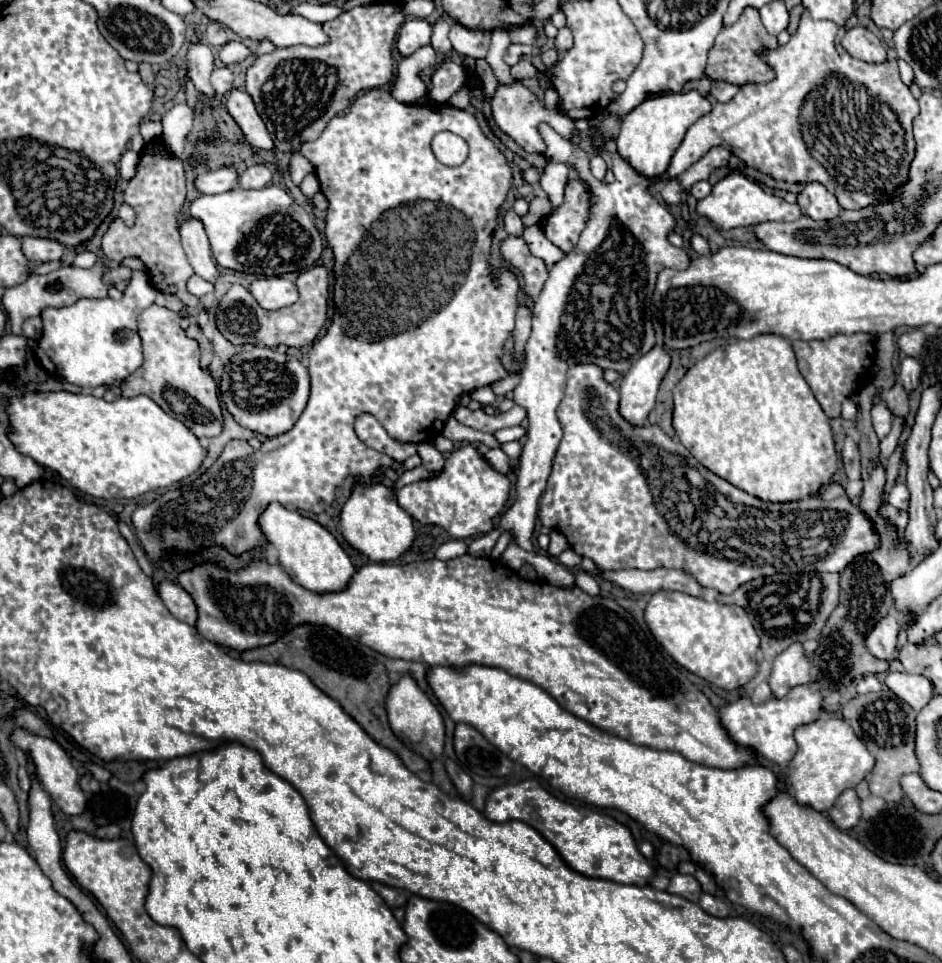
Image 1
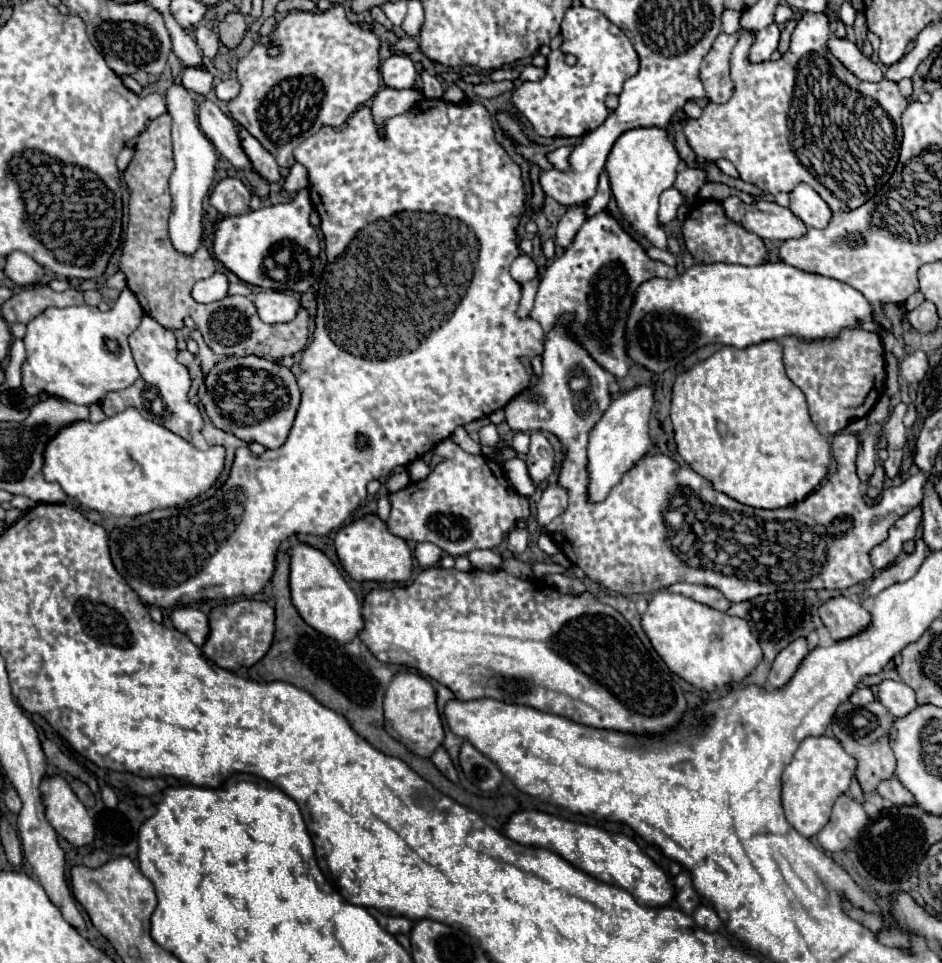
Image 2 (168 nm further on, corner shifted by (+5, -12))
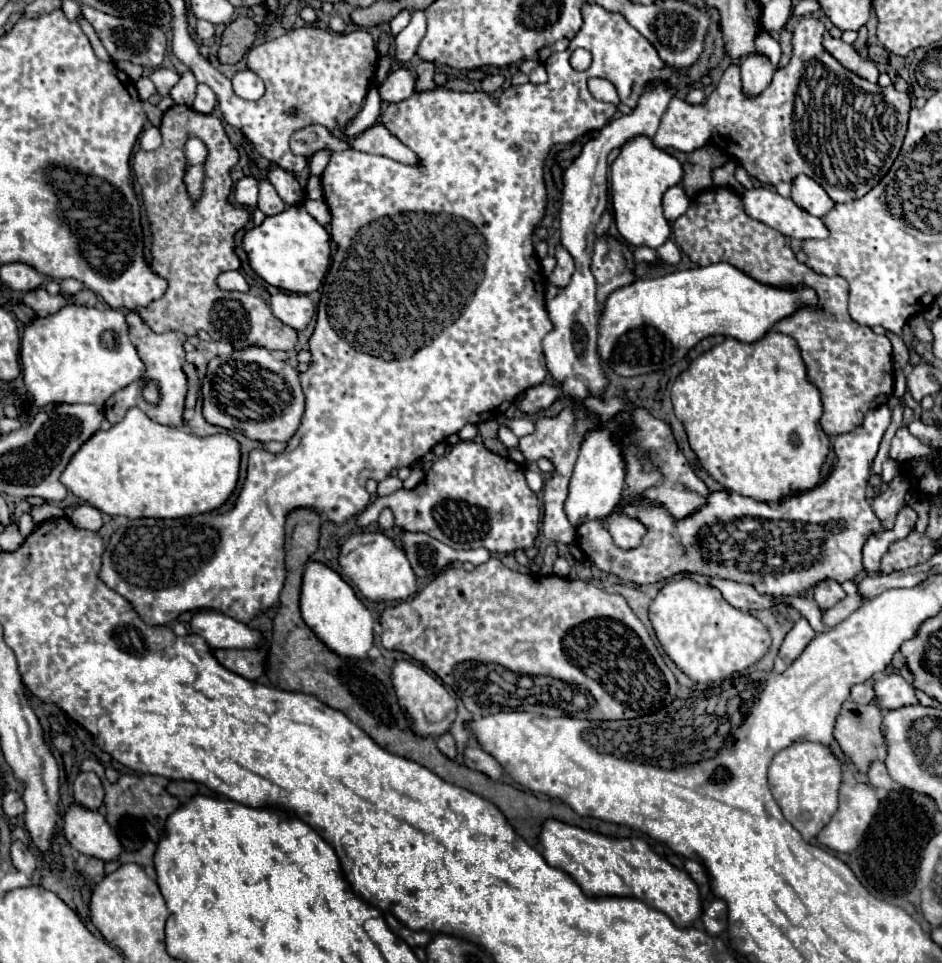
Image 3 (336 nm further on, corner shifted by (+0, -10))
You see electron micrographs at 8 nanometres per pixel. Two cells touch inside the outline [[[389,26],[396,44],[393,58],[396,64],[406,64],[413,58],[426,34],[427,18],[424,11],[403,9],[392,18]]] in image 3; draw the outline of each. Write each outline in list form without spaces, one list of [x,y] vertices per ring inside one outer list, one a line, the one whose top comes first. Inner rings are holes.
[[[403,9],[397,16],[394,16],[394,18],[392,18],[392,21],[389,24],[390,35],[392,39],[394,39],[395,36],[397,36],[397,34],[399,34],[400,31],[402,31],[402,29],[408,25],[410,20],[411,11],[407,9]]]
[[[422,10],[411,11],[411,20],[408,25],[395,36],[396,53],[393,56],[396,64],[408,63],[424,39],[427,31],[427,18]]]

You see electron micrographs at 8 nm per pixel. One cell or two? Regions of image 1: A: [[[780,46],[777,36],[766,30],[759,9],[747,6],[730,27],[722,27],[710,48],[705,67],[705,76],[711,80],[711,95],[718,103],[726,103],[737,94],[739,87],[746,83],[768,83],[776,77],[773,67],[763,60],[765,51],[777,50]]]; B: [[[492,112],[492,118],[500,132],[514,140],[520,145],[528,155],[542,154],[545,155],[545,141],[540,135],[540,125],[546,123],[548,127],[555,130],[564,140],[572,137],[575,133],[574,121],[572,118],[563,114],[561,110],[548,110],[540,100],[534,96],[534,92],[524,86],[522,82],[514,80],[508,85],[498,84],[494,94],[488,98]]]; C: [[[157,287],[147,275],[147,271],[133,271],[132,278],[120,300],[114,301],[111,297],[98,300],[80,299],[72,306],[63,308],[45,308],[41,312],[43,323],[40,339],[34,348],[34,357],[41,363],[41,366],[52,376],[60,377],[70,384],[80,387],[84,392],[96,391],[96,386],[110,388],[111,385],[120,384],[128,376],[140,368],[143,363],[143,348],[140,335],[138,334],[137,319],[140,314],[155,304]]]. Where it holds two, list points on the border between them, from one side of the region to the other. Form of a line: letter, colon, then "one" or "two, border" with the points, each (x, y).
A: two, border (711, 80), (726, 81), (739, 86)
B: one
C: one

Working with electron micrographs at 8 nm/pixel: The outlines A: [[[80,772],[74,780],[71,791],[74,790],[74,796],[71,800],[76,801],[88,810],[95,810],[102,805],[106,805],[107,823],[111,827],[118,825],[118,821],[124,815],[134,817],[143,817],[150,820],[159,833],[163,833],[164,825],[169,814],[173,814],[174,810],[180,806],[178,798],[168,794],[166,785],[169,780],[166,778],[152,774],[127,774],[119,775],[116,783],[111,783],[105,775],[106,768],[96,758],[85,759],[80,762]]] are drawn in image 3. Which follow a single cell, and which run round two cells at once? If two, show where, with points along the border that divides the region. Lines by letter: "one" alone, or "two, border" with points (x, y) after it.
A: two, border (81, 771), (92, 771), (100, 780), (104, 793), (103, 803)

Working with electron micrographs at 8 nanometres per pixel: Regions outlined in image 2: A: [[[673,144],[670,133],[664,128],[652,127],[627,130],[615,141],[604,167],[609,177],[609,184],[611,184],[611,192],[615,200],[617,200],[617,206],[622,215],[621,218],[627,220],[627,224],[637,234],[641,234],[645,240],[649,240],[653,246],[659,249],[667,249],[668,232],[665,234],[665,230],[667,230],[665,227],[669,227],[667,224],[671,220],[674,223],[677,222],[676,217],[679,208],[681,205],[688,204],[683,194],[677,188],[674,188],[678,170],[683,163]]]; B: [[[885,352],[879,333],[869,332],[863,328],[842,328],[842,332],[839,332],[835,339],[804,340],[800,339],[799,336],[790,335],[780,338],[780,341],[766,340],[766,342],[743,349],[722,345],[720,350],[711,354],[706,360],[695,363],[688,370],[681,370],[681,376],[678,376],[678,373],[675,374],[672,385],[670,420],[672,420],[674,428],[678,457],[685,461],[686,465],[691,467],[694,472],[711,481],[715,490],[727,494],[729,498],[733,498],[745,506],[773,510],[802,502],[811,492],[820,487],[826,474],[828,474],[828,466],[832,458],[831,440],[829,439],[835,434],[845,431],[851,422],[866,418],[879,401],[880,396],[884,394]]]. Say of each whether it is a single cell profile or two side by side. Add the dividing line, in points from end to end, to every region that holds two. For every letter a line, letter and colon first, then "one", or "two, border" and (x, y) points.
A: two, border (673, 187), (668, 187), (659, 197), (657, 219), (665, 226)
B: two, border (780, 341), (782, 362), (787, 377), (804, 395), (810, 420), (816, 429), (829, 438)

